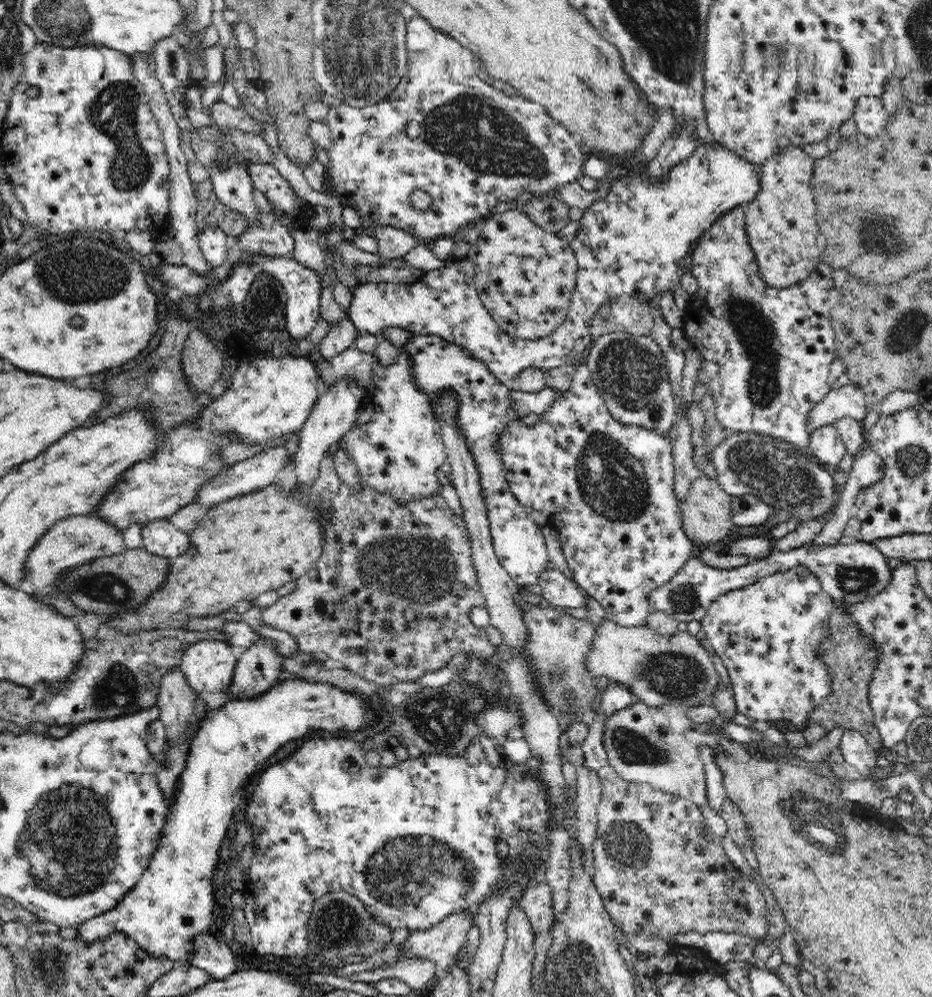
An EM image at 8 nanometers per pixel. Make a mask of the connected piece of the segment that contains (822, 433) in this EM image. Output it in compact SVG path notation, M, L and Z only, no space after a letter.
M830 425L815 431L809 436L809 452L813 453L820 463L840 464L848 450L837 430Z

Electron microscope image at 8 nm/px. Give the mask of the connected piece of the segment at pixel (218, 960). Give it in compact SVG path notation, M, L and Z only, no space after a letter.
M198 932L190 941L190 956L186 960L196 968L209 972L214 979L224 979L236 971L235 957L230 948L214 934Z

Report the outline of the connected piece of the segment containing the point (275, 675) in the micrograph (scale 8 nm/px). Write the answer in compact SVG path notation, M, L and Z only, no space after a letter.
M260 636L254 644L250 644L246 649L237 650L237 653L237 664L232 681L224 688L229 702L256 700L282 682L280 676L286 670L286 657L281 656L276 640L271 640L268 636Z

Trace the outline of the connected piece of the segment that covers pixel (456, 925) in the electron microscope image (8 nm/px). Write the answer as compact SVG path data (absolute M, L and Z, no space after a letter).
M456 908L430 928L413 931L408 940L402 944L405 950L402 958L421 956L448 970L452 958L467 940L473 916L474 912L469 908Z

